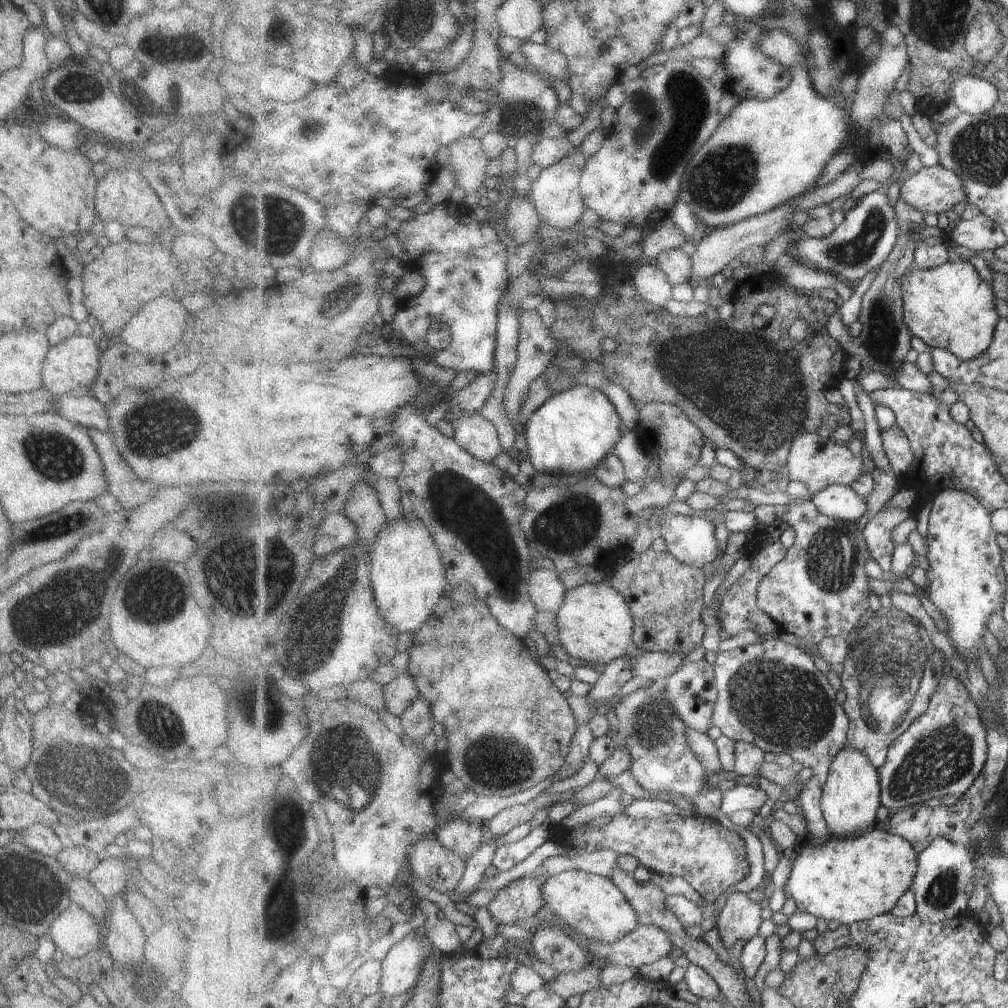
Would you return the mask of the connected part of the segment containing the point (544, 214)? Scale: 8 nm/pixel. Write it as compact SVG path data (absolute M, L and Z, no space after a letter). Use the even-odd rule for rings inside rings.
M576 147L558 165L547 169L543 168L541 174L531 181L531 198L544 224L558 231L579 226L579 220L583 218L583 212L585 212L586 208L584 197L581 194L580 180L587 162L588 157L583 154L579 147Z

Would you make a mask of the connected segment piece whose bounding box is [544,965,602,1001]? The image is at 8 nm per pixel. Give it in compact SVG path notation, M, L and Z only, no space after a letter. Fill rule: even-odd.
M590 965L579 972L558 972L551 982L544 983L544 987L555 990L563 1000L567 1001L576 994L583 996L589 990L601 988L601 970L599 966Z

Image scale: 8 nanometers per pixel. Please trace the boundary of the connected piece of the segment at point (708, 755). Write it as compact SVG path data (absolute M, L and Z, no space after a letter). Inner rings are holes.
M689 728L687 742L689 742L691 749L696 752L696 756L703 764L710 780L724 775L717 746L708 734L703 730L697 730L697 728Z

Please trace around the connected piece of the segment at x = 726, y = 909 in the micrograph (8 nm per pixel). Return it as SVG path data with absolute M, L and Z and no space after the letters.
M731 892L725 899L725 905L719 913L718 931L728 955L740 960L745 946L760 933L764 925L761 911L762 903L757 904L741 892Z

